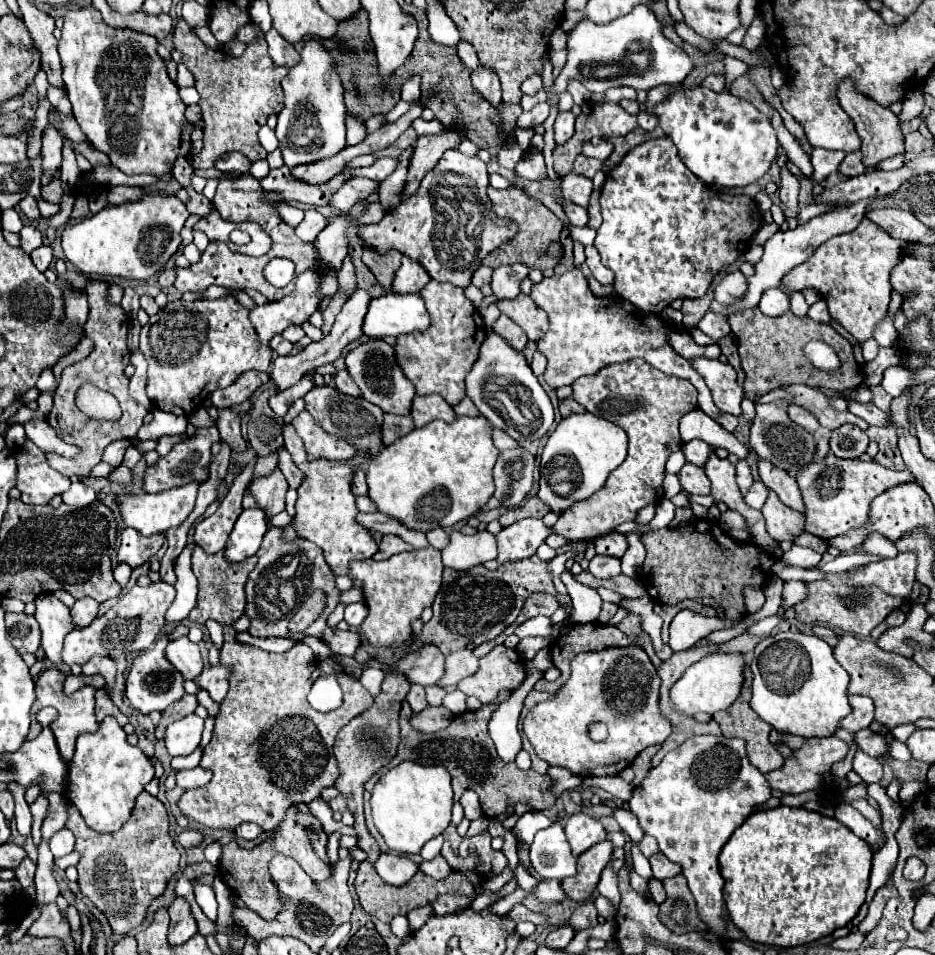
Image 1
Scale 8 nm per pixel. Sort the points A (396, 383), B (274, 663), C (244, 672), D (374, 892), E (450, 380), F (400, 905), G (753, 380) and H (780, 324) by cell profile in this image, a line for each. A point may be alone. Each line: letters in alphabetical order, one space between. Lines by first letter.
A
B C
D F
E
G H

